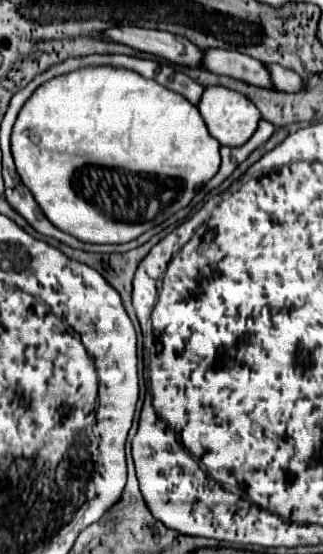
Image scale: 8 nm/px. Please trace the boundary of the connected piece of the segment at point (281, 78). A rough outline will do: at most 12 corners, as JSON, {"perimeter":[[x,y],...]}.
{"perimeter":[[265,64],[277,90],[295,92],[301,78],[295,72]]}

